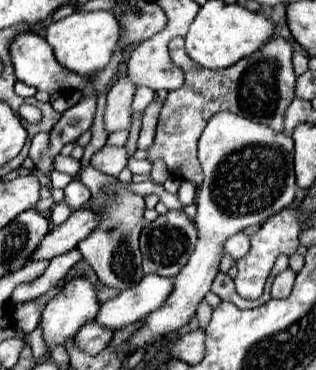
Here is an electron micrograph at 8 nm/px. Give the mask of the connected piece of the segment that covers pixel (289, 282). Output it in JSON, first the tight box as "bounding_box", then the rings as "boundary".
{"bounding_box":[271,268,295,298],"boundary":[[[291,268],[283,270],[281,274],[275,276],[273,280],[273,288],[271,288],[271,296],[273,298],[287,298],[291,294],[291,288],[293,288],[293,282],[295,282],[295,272]]]}

